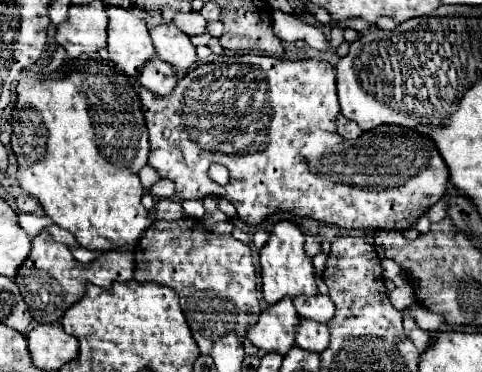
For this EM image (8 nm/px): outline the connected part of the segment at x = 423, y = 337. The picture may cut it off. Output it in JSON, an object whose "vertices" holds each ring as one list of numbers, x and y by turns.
{"vertices":[[405,311,405,321,403,321,403,327,405,327,405,333,407,333,407,337,413,341,413,345,417,347,417,351,421,353,431,341,433,341,433,335,429,333,429,331,423,331,423,329,419,329,417,325,415,325,415,321,407,315,407,311]]}

